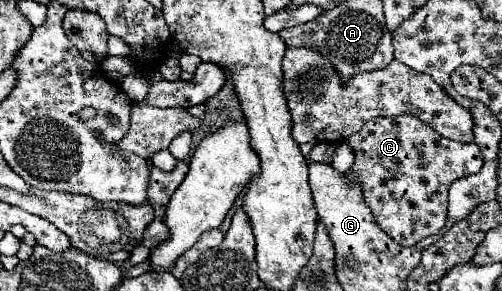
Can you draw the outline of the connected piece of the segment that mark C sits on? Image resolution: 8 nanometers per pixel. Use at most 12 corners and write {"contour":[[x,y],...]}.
{"contour":[[411,113],[347,141],[381,229],[437,235],[449,185],[477,173],[475,143]]}

